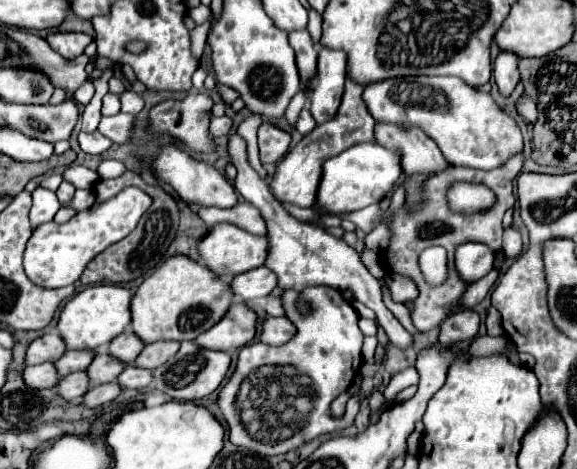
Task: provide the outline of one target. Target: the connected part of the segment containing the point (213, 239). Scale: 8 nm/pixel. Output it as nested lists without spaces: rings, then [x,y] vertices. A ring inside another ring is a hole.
[[[221,222],[217,226],[213,226],[213,230],[209,230],[209,234],[197,244],[197,252],[205,264],[205,268],[209,268],[213,274],[217,274],[223,280],[231,280],[233,276],[259,268],[265,262],[267,256],[267,238],[265,236],[255,236],[249,234],[245,230],[241,230],[235,224],[229,222]]]

